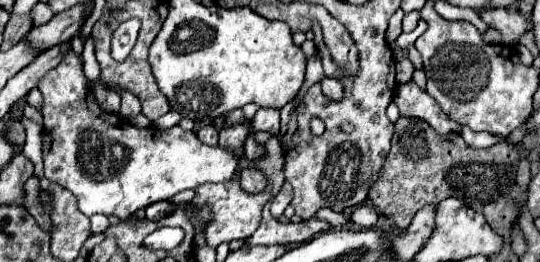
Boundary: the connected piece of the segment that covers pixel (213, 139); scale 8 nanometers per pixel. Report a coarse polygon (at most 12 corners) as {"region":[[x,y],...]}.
{"region":[[207,124],[197,132],[201,142],[213,146],[219,140],[219,130]]}

